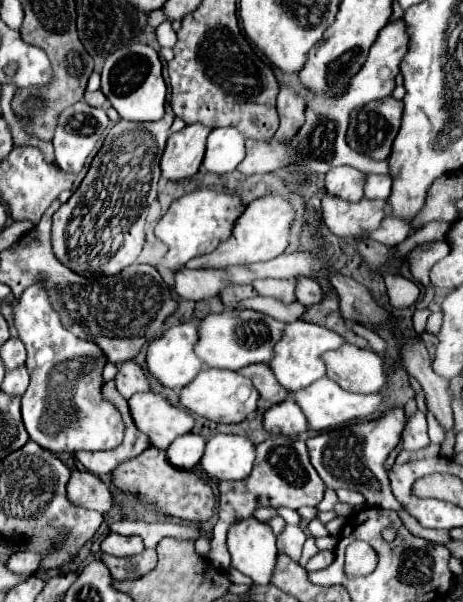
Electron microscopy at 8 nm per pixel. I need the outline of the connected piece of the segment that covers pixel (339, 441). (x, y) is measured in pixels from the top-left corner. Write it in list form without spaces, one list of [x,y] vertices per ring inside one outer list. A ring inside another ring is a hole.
[[[394,409],[386,413],[382,419],[376,419],[372,423],[344,425],[338,429],[324,431],[306,441],[310,461],[328,489],[340,489],[340,487],[352,489],[362,493],[368,505],[376,505],[382,509],[400,509],[400,503],[390,491],[390,481],[382,463],[386,461],[390,451],[398,445],[404,423],[406,423],[404,409]]]

